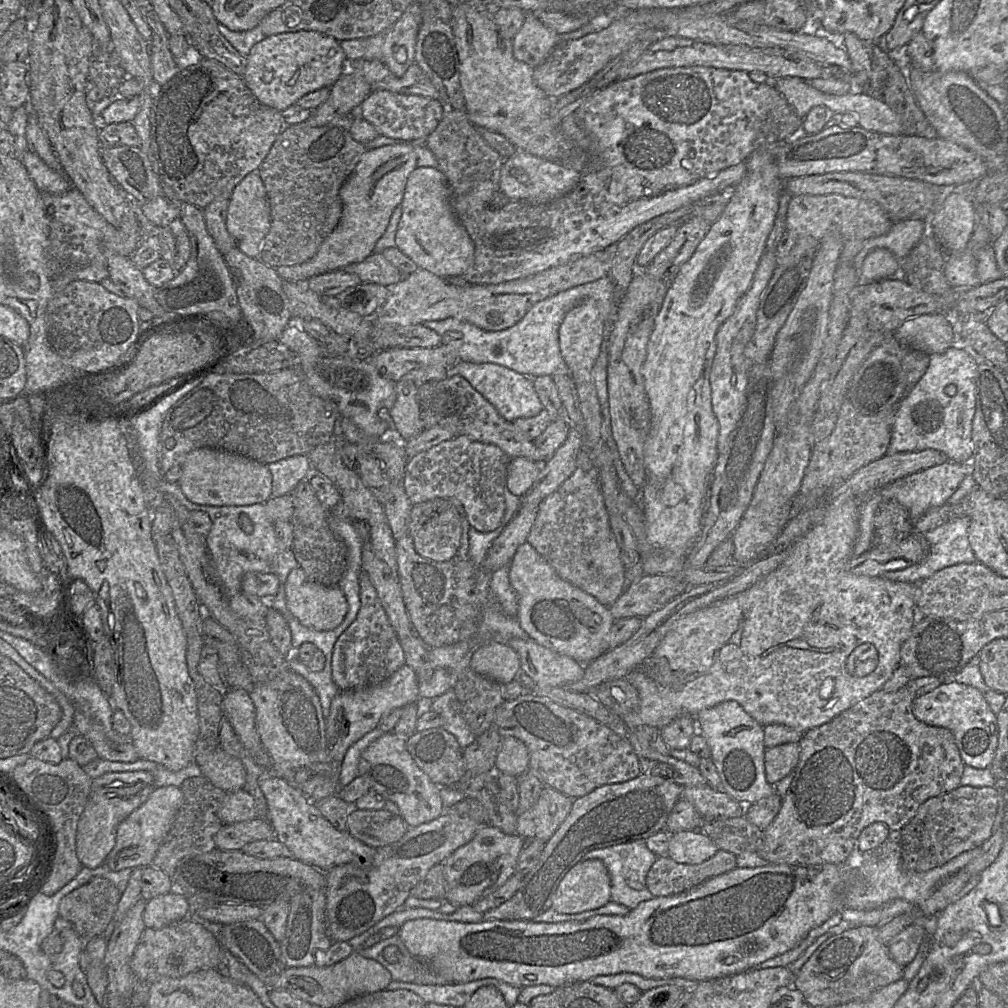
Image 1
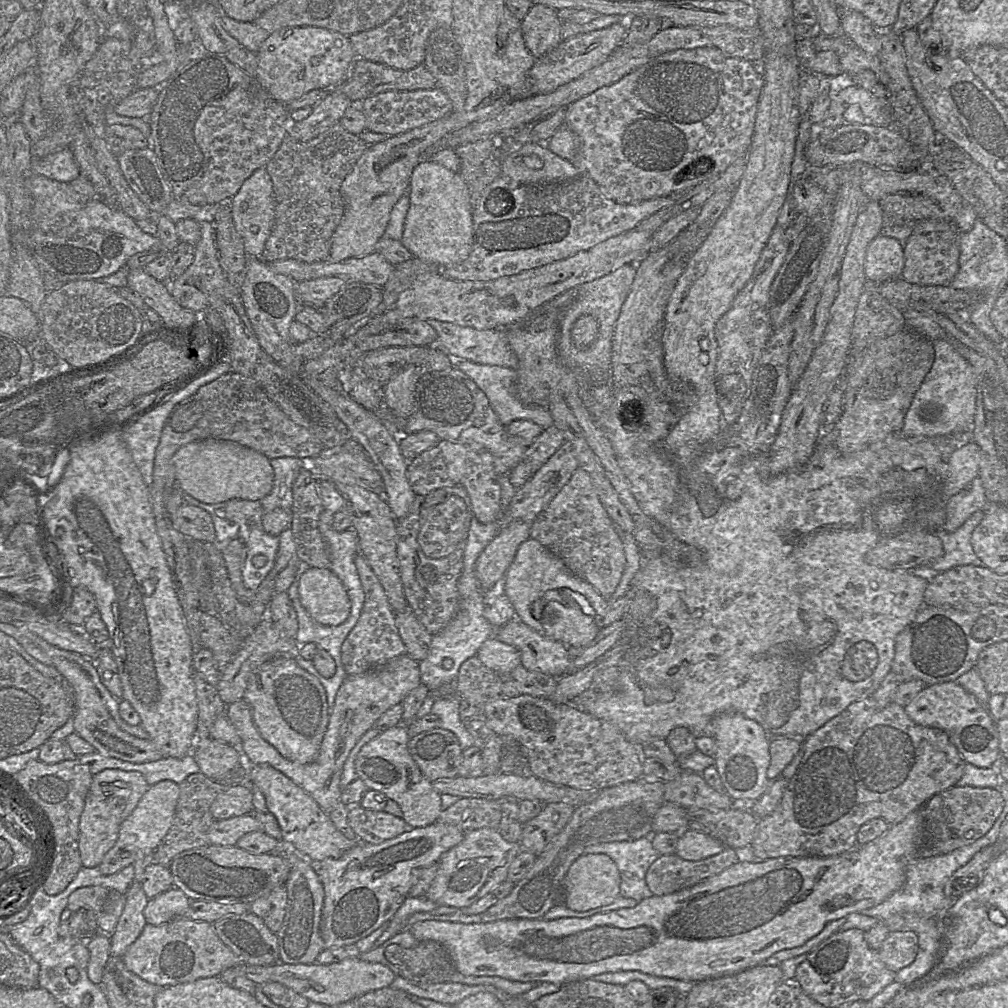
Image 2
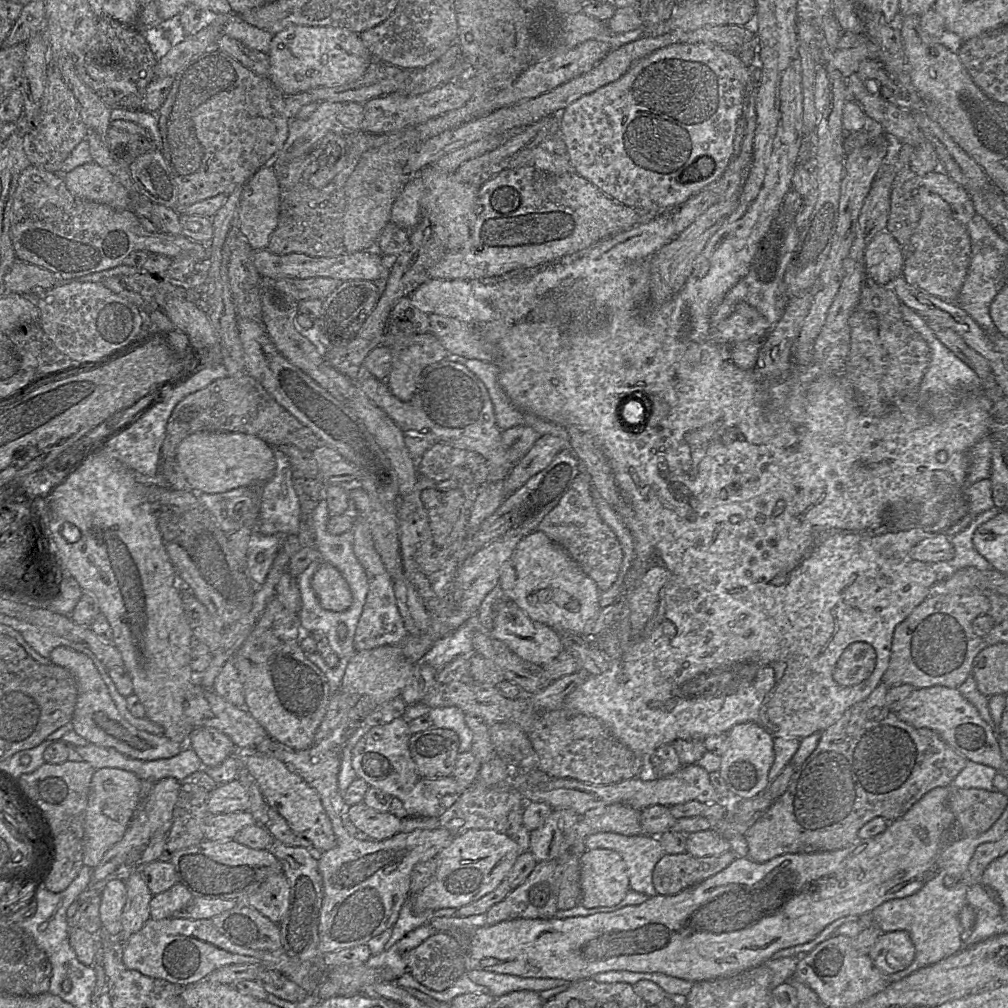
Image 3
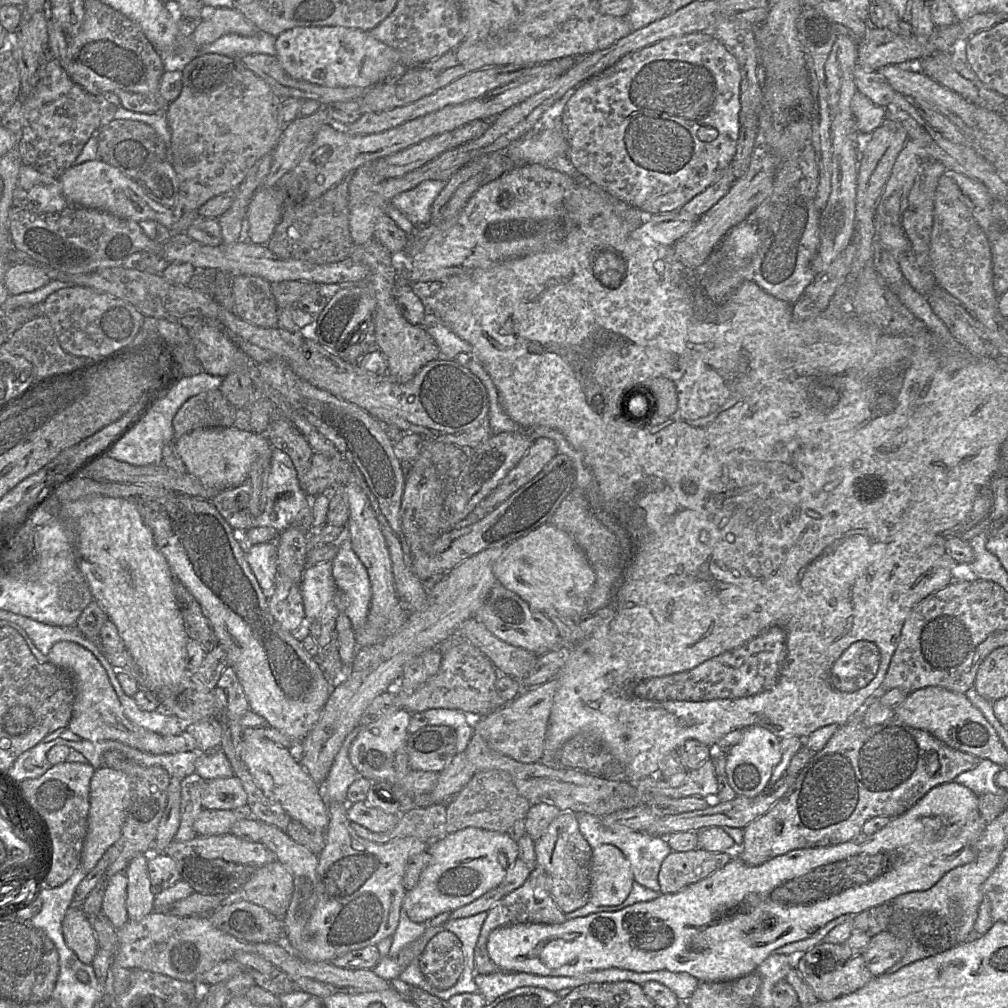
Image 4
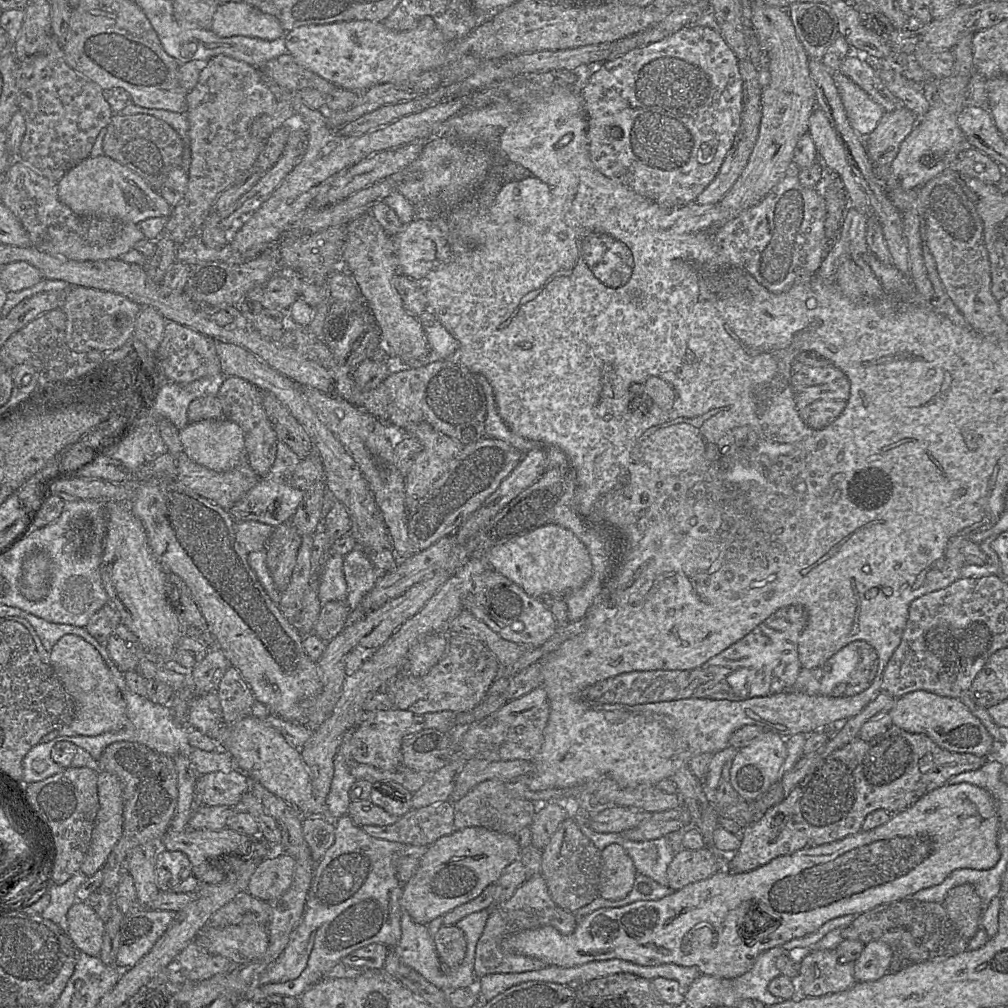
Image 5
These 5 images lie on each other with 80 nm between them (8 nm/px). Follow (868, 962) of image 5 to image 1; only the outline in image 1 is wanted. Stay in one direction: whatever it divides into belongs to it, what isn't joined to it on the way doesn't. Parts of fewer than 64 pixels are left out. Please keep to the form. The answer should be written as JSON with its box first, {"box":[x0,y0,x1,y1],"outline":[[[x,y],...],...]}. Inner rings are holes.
{"box":[888,924,926,967],"outline":[[[911,924],[888,942],[888,951],[896,963],[905,967],[914,960],[921,943],[926,939],[925,928],[919,924]]]}

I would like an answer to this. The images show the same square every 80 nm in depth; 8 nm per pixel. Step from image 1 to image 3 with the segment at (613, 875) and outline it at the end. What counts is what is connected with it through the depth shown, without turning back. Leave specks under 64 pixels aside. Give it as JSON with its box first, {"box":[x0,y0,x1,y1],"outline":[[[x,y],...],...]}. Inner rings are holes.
{"box":[585,832,666,897],"outline":[[[600,832],[587,837],[585,848],[616,851],[626,863],[629,888],[649,897],[657,895],[652,874],[657,862],[666,854],[657,836]]]}

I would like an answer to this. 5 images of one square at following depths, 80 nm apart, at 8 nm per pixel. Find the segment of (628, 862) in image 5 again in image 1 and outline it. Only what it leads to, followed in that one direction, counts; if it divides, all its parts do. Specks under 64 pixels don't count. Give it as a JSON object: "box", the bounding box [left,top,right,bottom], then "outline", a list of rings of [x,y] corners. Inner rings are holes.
{"box":[552,859,611,914],"outline":[[[599,859],[580,861],[560,881],[552,900],[553,911],[576,914],[610,902],[611,880]]]}

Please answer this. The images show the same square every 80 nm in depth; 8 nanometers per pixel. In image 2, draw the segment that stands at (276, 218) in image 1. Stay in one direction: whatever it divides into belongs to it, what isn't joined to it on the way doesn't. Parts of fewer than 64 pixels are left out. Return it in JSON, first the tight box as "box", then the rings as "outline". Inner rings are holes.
{"box":[260,122,369,263],"outline":[[[340,122],[308,141],[299,141],[289,134],[284,137],[276,153],[265,165],[273,184],[275,218],[271,233],[260,255],[263,261],[268,263],[296,259],[312,263],[328,257],[331,238],[344,212],[344,202],[340,194],[341,183],[369,146],[360,135],[348,132]]]}

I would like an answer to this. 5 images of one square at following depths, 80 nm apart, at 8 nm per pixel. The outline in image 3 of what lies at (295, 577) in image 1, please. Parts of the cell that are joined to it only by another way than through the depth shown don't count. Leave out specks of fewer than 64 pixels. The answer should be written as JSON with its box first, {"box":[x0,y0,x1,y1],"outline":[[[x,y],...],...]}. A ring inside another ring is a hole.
{"box":[311,562,352,612],"outline":[[[322,562],[314,573],[311,586],[322,608],[342,612],[349,608],[352,596],[349,586],[339,571]]]}

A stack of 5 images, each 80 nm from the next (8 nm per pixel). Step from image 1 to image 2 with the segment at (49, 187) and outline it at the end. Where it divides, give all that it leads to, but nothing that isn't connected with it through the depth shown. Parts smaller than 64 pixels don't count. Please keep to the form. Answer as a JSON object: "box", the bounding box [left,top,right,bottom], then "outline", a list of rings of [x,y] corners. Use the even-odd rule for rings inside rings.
{"box":[30,148,80,183],"outline":[[[70,148],[45,157],[31,157],[30,172],[64,183],[71,183],[80,175]]]}

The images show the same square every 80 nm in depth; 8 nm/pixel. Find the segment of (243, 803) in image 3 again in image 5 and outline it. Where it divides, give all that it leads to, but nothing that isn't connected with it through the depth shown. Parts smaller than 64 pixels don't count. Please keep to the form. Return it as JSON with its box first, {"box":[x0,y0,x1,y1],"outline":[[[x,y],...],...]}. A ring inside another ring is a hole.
{"box":[196,770,248,809],"outline":[[[241,770],[217,771],[199,775],[196,781],[197,800],[205,806],[237,809],[248,791],[248,776]]]}

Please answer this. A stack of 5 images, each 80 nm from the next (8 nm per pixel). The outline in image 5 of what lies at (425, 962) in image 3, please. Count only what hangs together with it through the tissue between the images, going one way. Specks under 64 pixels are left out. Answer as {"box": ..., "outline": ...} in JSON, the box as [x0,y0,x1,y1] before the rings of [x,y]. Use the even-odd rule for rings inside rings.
{"box":[433,925,466,972],"outline":[[[456,925],[442,926],[434,935],[433,942],[443,972],[452,972],[461,964],[466,953],[464,932]]]}

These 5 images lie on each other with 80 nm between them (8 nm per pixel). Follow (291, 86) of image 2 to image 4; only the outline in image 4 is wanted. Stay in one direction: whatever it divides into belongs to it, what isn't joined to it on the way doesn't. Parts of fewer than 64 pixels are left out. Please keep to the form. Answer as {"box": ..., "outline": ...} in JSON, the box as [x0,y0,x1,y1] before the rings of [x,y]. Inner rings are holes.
{"box":[275,26,408,88],"outline":[[[342,26],[289,29],[276,37],[275,50],[276,58],[289,76],[327,87],[371,88],[408,70],[400,66],[398,52],[375,39],[370,31]]]}

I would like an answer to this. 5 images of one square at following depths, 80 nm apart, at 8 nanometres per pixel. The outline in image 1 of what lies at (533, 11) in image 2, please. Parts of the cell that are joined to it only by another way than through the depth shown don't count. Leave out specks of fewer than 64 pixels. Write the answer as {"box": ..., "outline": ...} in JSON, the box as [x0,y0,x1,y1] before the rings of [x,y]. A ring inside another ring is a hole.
{"box":[513,13,559,67],"outline":[[[527,13],[513,39],[513,56],[532,67],[538,67],[559,43],[559,35],[546,27],[534,13]]]}

